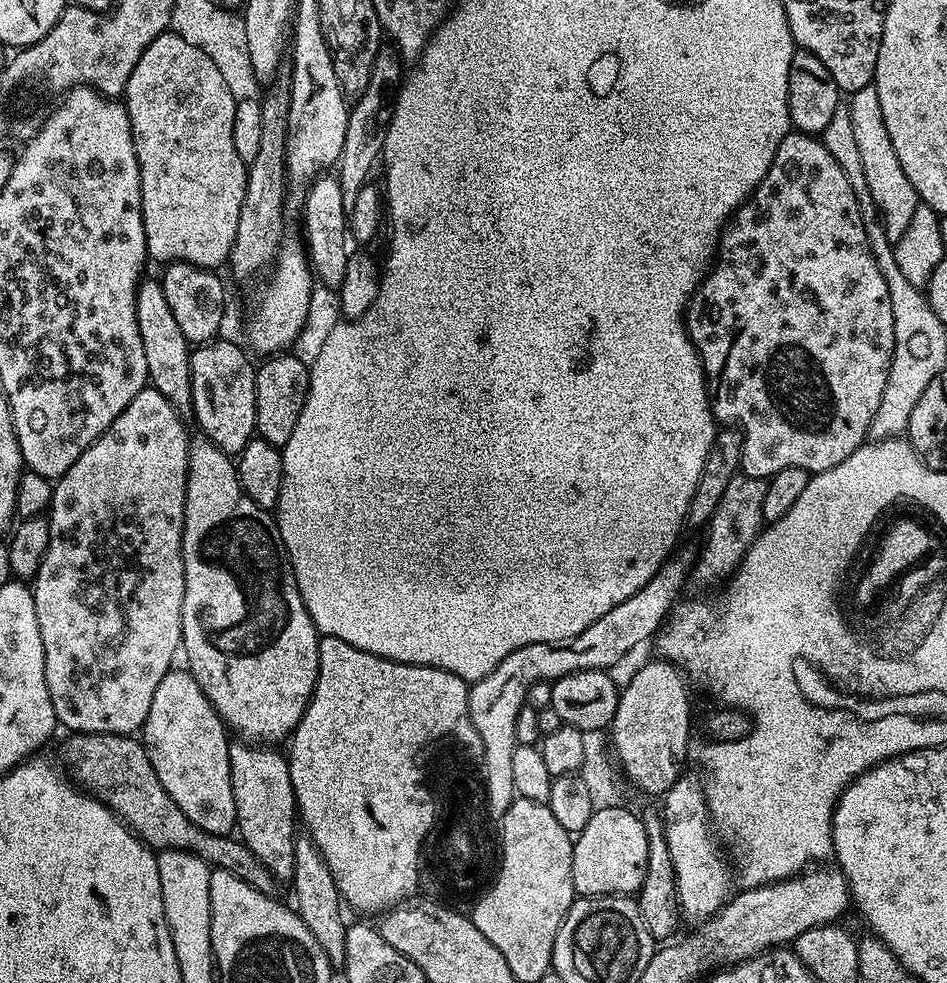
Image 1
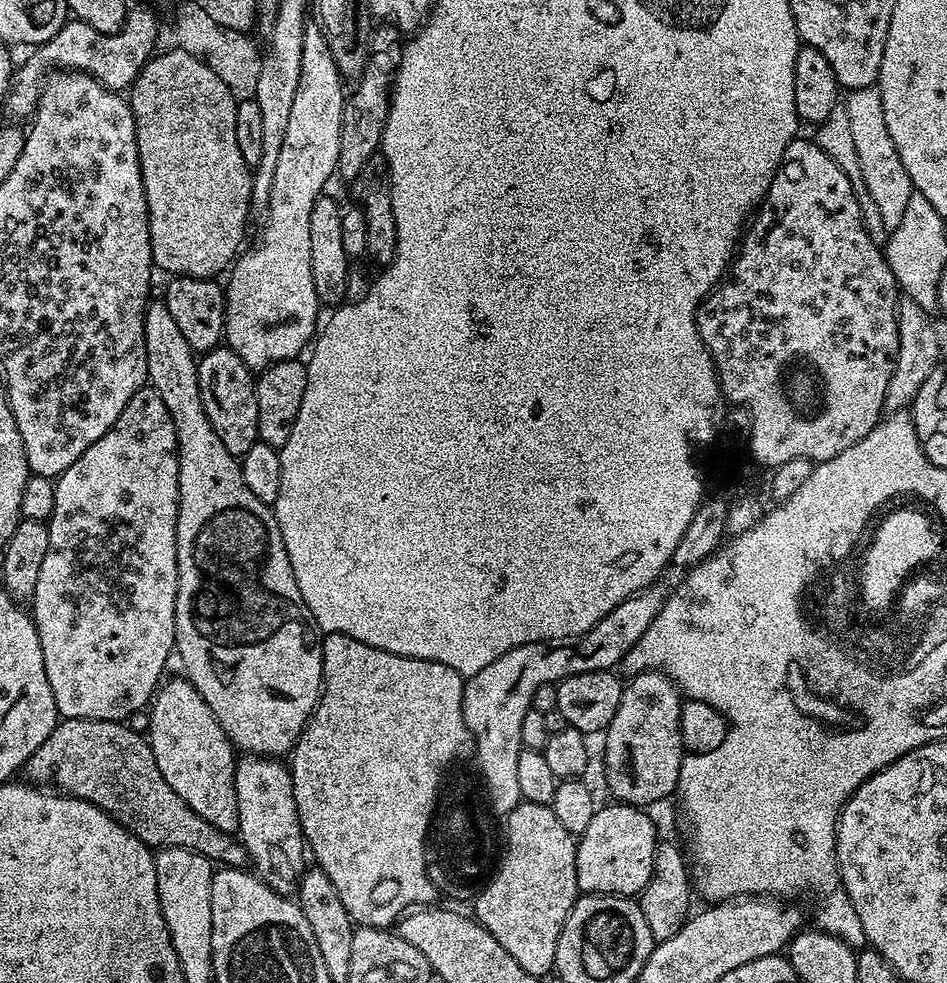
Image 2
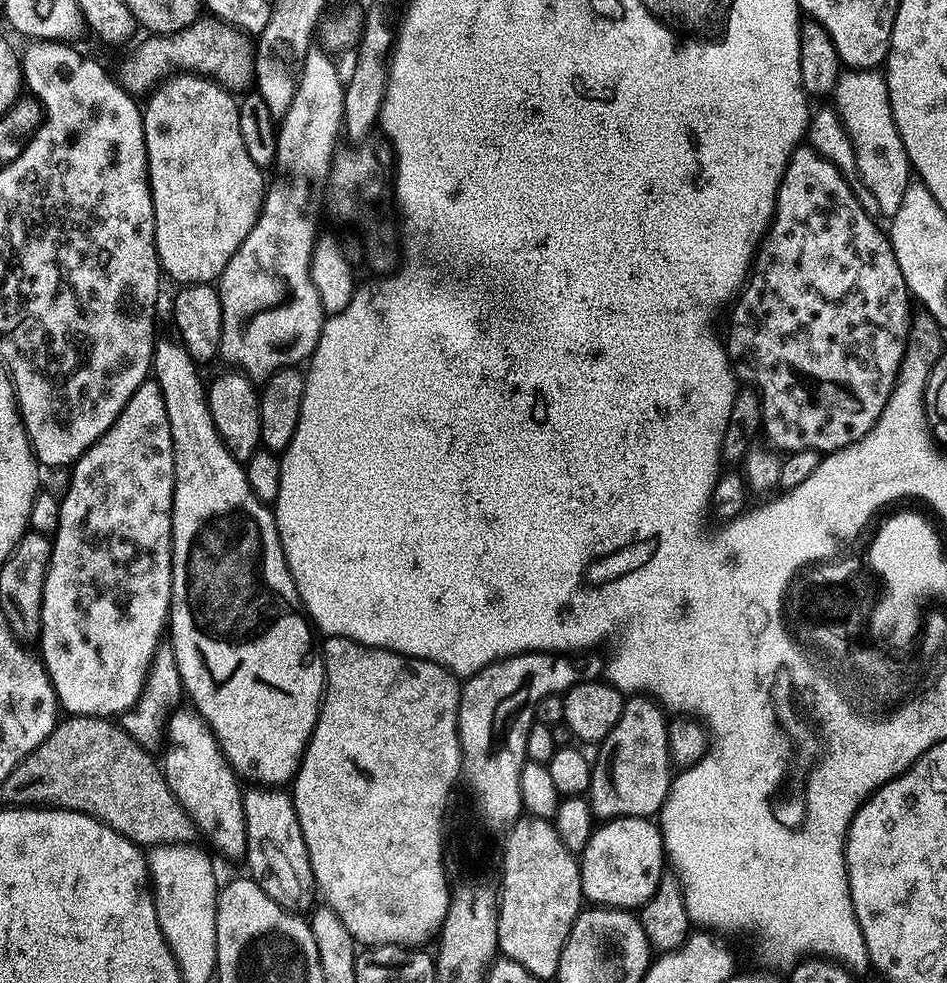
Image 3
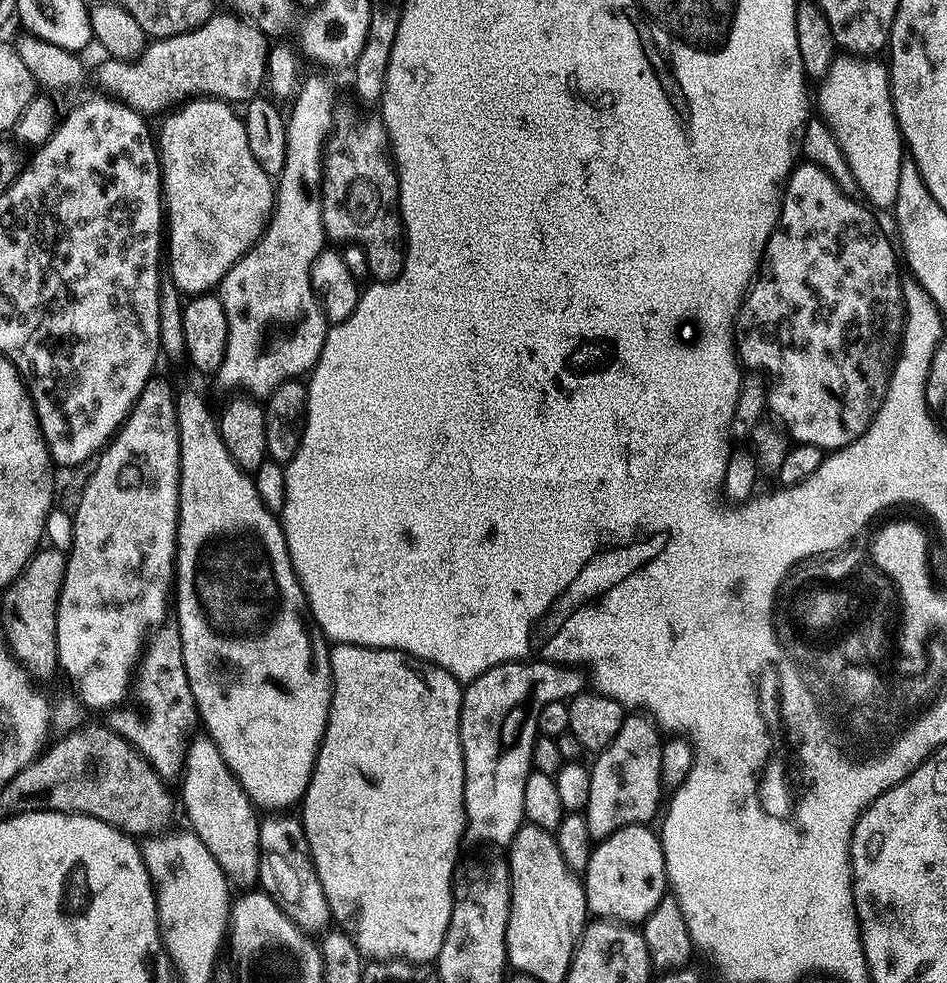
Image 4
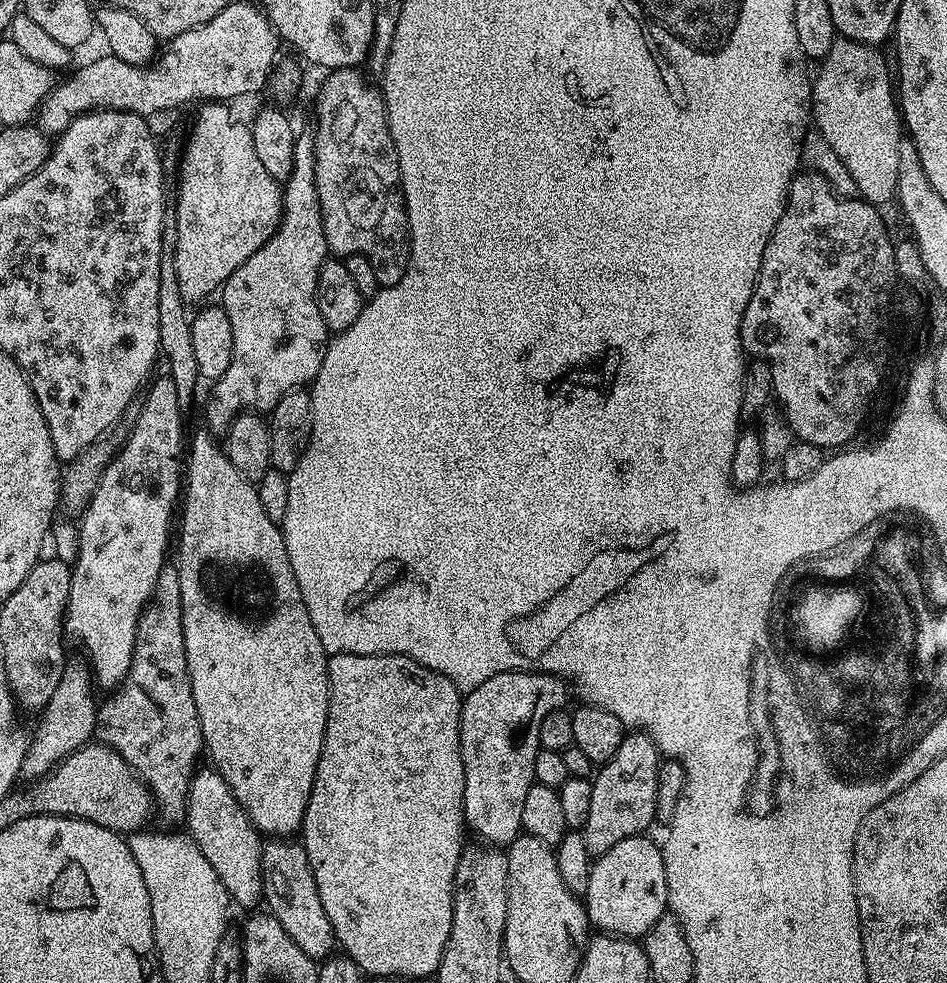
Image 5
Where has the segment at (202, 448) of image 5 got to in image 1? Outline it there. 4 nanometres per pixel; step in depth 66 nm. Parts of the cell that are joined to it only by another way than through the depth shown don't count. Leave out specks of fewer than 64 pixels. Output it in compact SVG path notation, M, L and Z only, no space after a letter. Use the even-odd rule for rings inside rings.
M141 279L136 289L136 317L138 334L142 334L142 350L146 353L146 366L151 387L157 388L178 410L192 408L192 365L190 345L178 327L170 305L166 303L164 285L159 279ZM203 434L193 435L188 446L188 477L186 478L186 506L184 507L184 529L182 530L182 562L184 563L184 593L182 594L182 656L188 659L187 671L202 686L208 701L220 715L220 719L237 737L248 742L259 742L272 746L275 740L287 741L296 729L300 715L308 709L308 700L318 678L318 646L321 635L302 602L302 594L296 585L292 566L284 551L284 543L276 525L276 517L269 509L259 508L246 494L236 473L233 457Z

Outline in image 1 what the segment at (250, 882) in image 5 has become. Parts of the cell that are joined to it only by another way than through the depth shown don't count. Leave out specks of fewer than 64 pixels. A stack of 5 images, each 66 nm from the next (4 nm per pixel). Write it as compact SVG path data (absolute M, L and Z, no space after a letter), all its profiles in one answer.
M187 670L176 671L167 672L158 682L158 688L154 690L150 710L144 719L142 743L148 751L150 766L154 766L158 774L158 782L166 786L166 794L170 794L174 802L178 802L180 809L204 832L212 832L215 836L226 836L236 828L236 807L228 753L230 732L206 698L202 686L198 686L198 682L192 677L192 673Z

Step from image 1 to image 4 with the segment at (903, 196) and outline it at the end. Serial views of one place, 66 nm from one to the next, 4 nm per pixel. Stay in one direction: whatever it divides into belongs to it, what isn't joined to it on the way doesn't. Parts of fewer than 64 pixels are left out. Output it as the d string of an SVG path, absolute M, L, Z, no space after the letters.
M876 58L844 59L848 60L833 60L832 68L819 85L819 115L832 127L842 146L846 160L854 170L854 178L858 178L861 197L873 209L892 210L898 198L899 174L906 159L906 145L900 127L896 125L888 69Z

